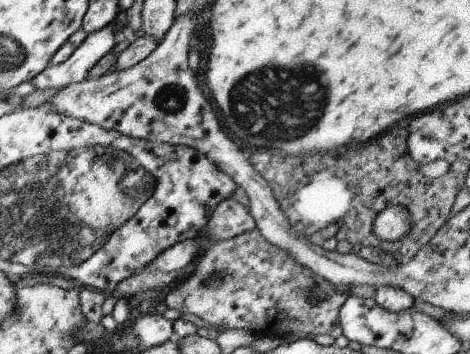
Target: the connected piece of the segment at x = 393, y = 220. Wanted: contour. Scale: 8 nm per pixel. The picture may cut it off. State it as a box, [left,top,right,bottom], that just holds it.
[371,204,412,242]

